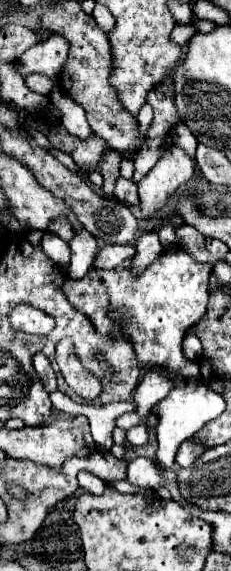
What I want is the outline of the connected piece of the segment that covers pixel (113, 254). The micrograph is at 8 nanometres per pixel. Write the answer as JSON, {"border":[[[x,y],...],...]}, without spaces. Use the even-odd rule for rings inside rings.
{"border":[[[106,245],[94,259],[94,269],[116,269],[136,257],[134,245]]]}

